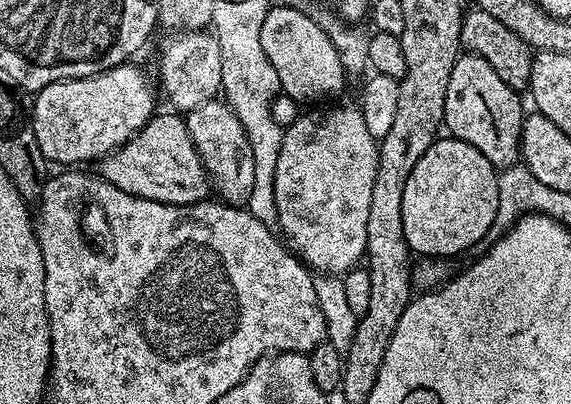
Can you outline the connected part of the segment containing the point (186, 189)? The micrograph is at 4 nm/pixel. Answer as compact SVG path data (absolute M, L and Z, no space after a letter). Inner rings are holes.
M156 112L145 127L121 147L108 153L97 165L98 176L129 195L170 205L195 205L208 200L211 179L189 135L186 120L178 112Z

